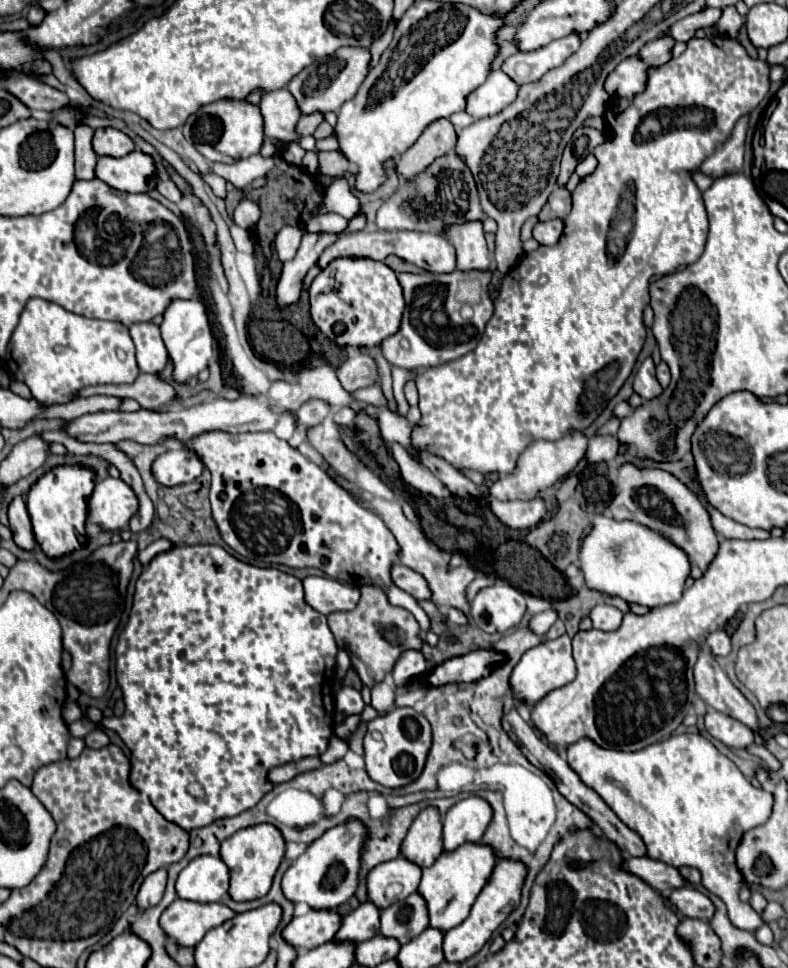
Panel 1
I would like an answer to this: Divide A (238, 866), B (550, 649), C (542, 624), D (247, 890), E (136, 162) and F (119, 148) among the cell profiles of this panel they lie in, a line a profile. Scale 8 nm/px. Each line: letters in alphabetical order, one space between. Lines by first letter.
A D
B
C
E
F

